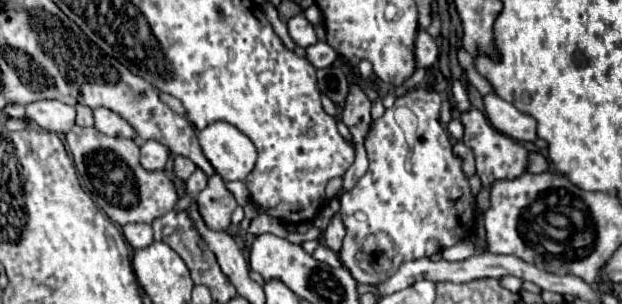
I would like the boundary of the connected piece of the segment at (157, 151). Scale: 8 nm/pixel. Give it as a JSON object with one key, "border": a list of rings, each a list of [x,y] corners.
{"border":[[[145,141],[141,145],[141,165],[149,171],[165,169],[169,161],[169,149],[157,141]]]}

